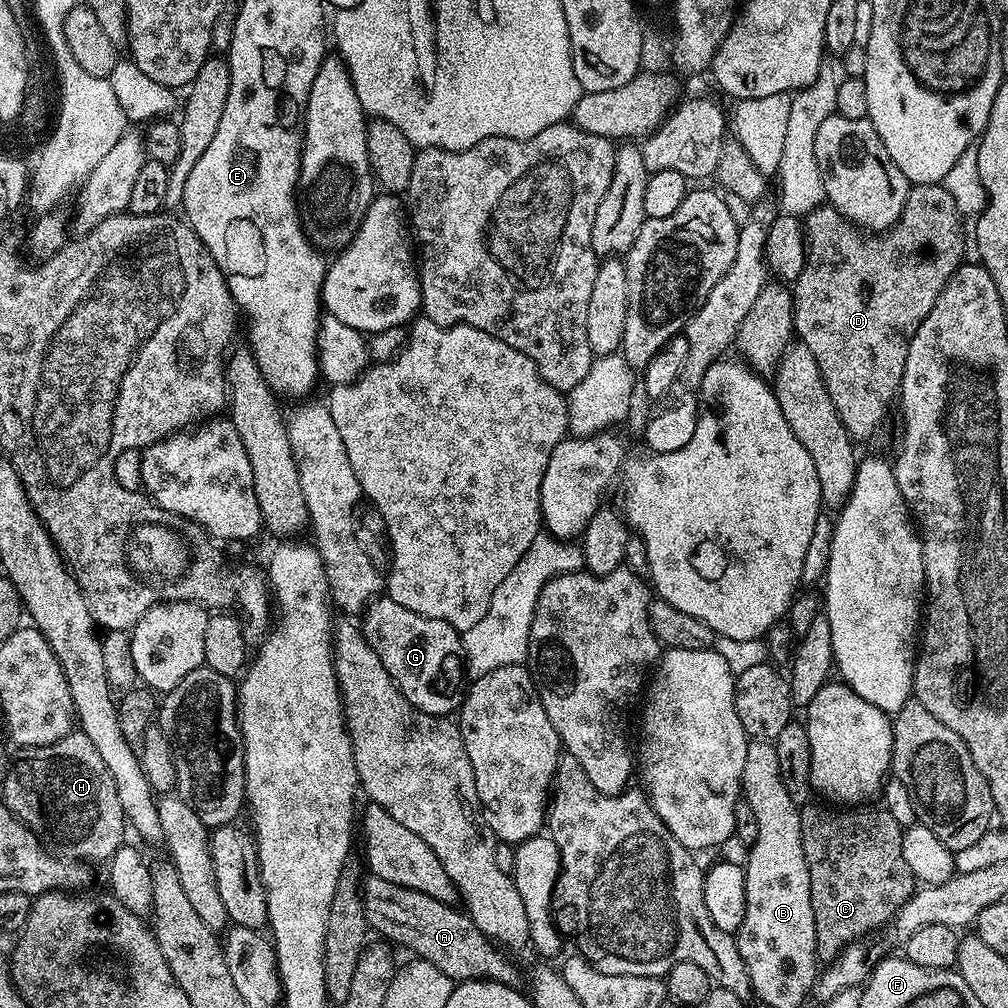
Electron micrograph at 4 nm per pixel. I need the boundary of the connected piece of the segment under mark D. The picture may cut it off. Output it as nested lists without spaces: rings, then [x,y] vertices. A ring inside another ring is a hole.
[[[939,183],[911,185],[908,189],[906,206],[902,210],[902,214],[896,219],[896,225],[888,229],[886,234],[862,235],[861,229],[857,228],[851,220],[847,220],[840,211],[827,202],[803,217],[802,223],[806,237],[806,255],[802,266],[802,274],[798,274],[792,288],[795,335],[798,337],[799,343],[804,344],[806,350],[810,350],[810,354],[814,354],[814,362],[818,362],[818,370],[822,370],[822,378],[826,382],[830,402],[834,402],[834,410],[838,410],[838,418],[842,418],[842,426],[853,440],[863,442],[863,440],[870,439],[879,430],[880,423],[888,416],[888,407],[891,404],[893,407],[894,401],[897,399],[902,374],[906,366],[908,347],[918,330],[918,326],[922,326],[926,314],[930,314],[930,310],[934,310],[934,302],[938,302],[938,294],[942,294],[946,282],[950,282],[952,275],[959,270],[961,264],[965,263],[964,237],[966,229],[964,229],[964,224],[966,224],[966,220],[965,217],[960,215],[958,202],[954,202],[954,198],[950,198],[950,190],[946,190],[943,183]]]

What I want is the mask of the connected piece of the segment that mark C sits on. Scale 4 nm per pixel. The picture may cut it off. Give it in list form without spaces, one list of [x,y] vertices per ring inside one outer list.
[[[809,802],[800,808],[802,854],[806,854],[806,866],[810,870],[810,906],[814,906],[816,955],[821,961],[831,962],[846,945],[863,941],[867,932],[875,933],[889,924],[916,891],[918,881],[902,854],[905,829],[894,822],[894,814],[890,814],[887,808],[877,806],[869,812],[860,812],[864,810],[841,810],[836,806],[816,803]]]

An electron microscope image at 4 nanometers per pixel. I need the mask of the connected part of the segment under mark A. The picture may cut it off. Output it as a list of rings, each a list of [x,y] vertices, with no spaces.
[[[371,874],[363,877],[360,901],[373,933],[381,932],[380,936],[393,945],[405,944],[412,954],[438,966],[438,970],[442,970],[442,974],[449,976],[452,981],[493,980],[499,984],[509,984],[515,989],[521,987],[520,972],[512,965],[508,957],[511,955],[484,936],[482,930],[474,926],[467,911],[459,907],[452,908],[456,906]]]

